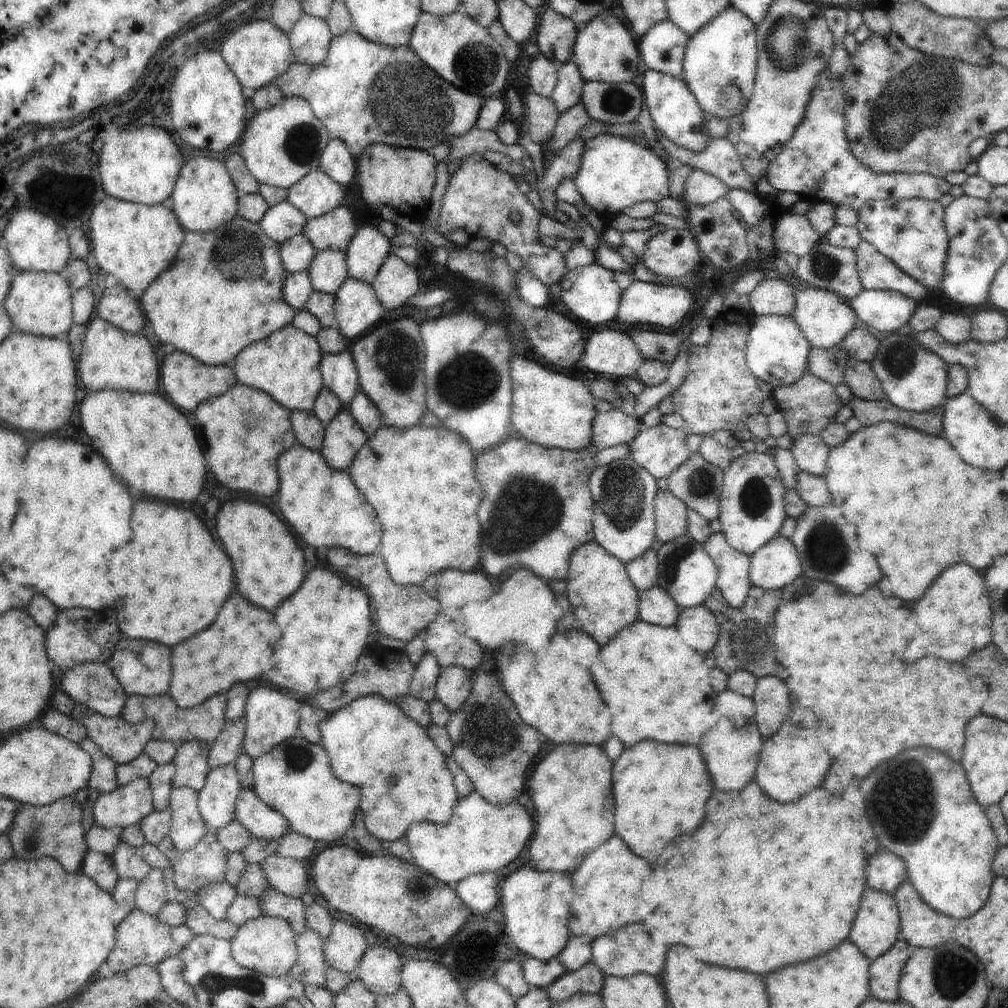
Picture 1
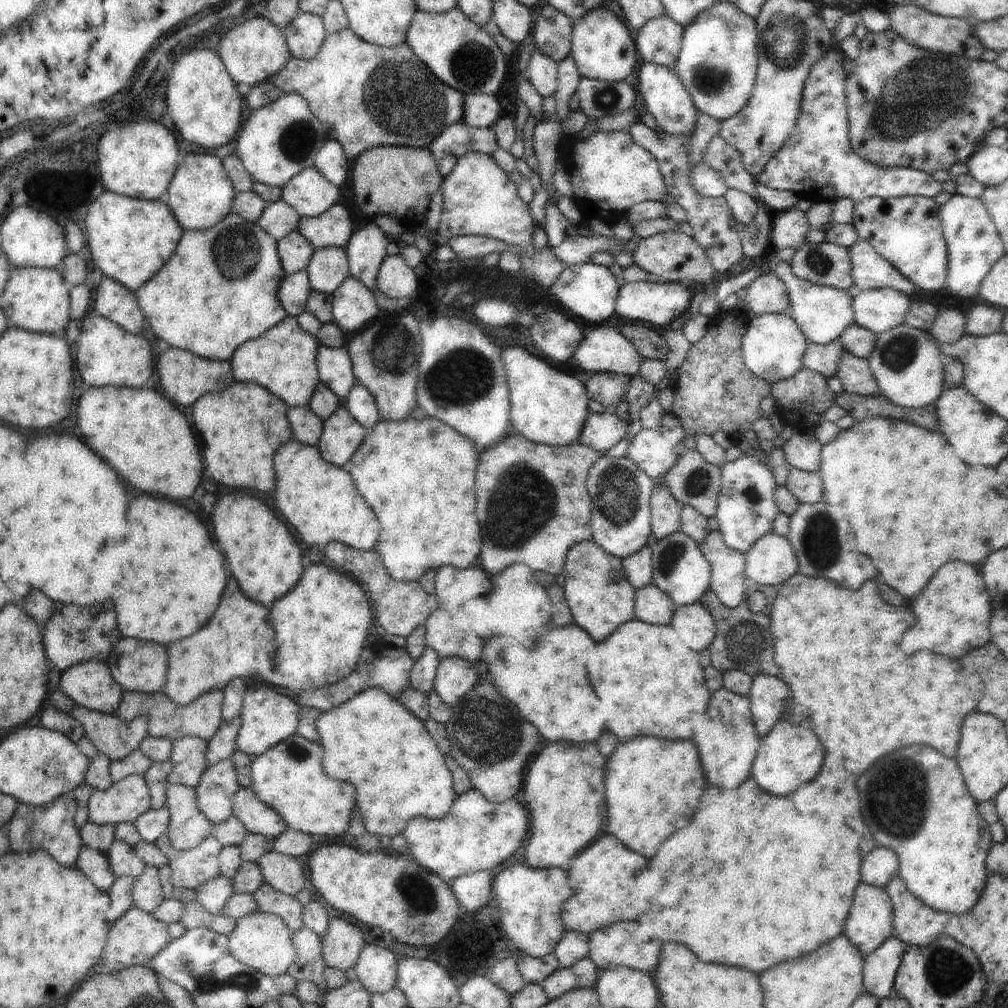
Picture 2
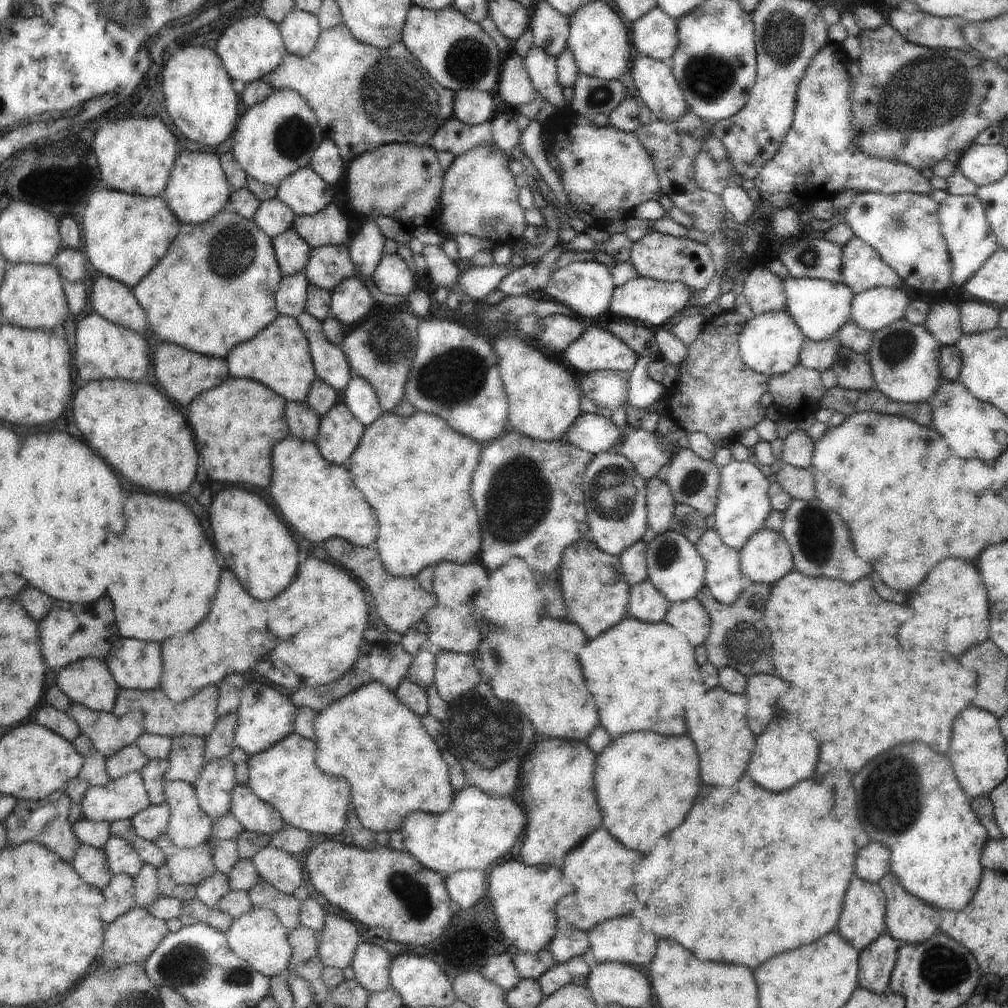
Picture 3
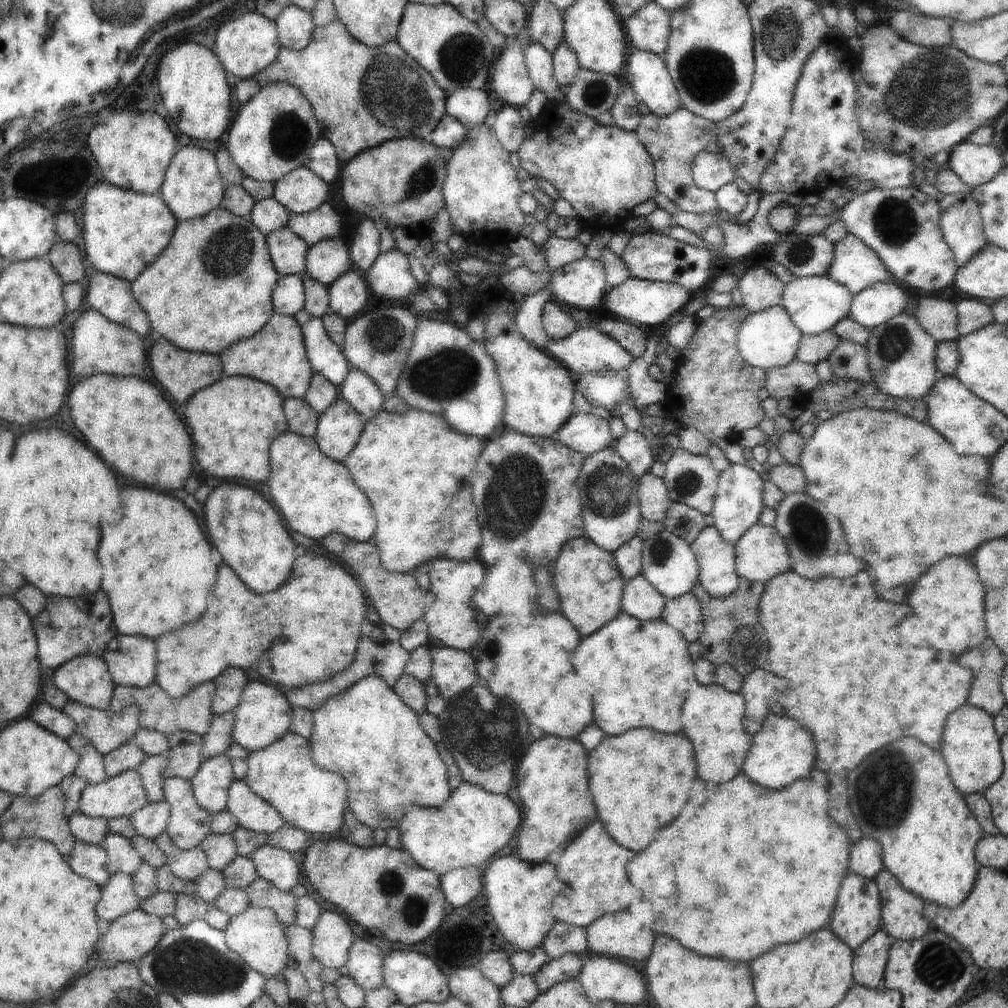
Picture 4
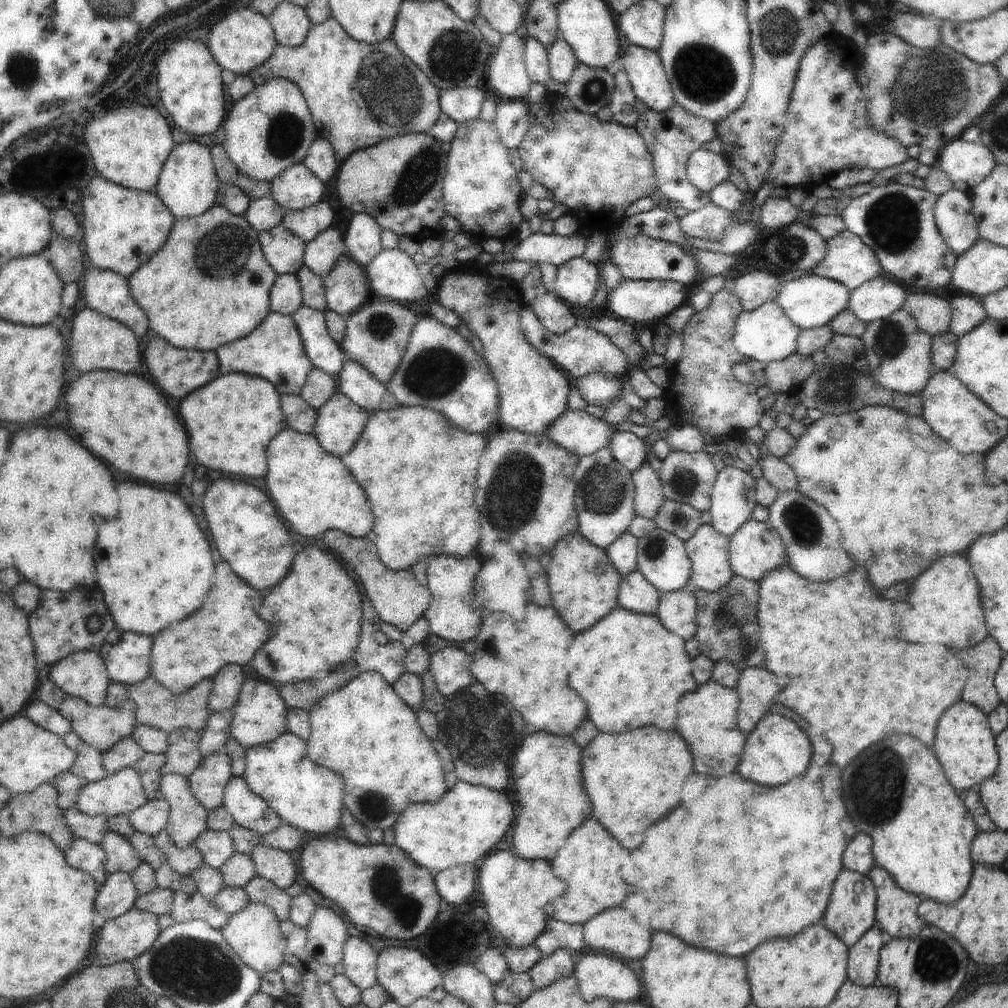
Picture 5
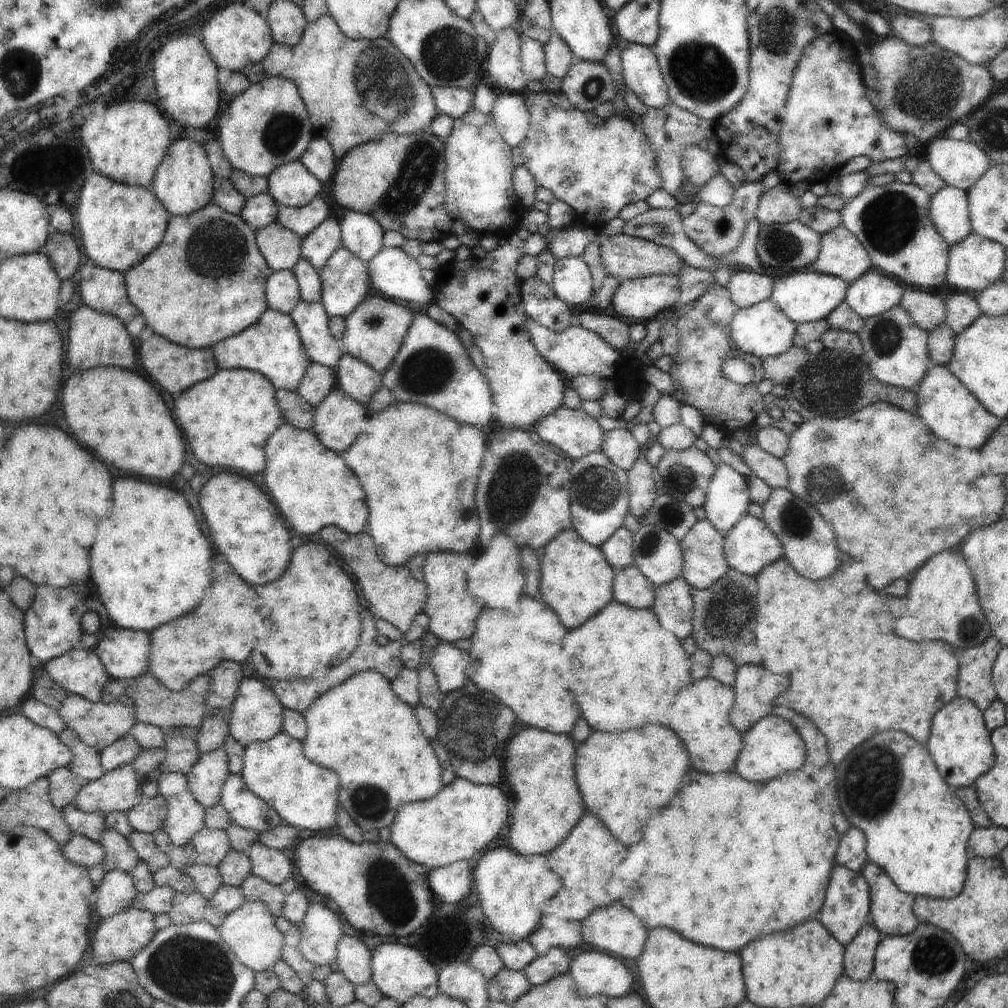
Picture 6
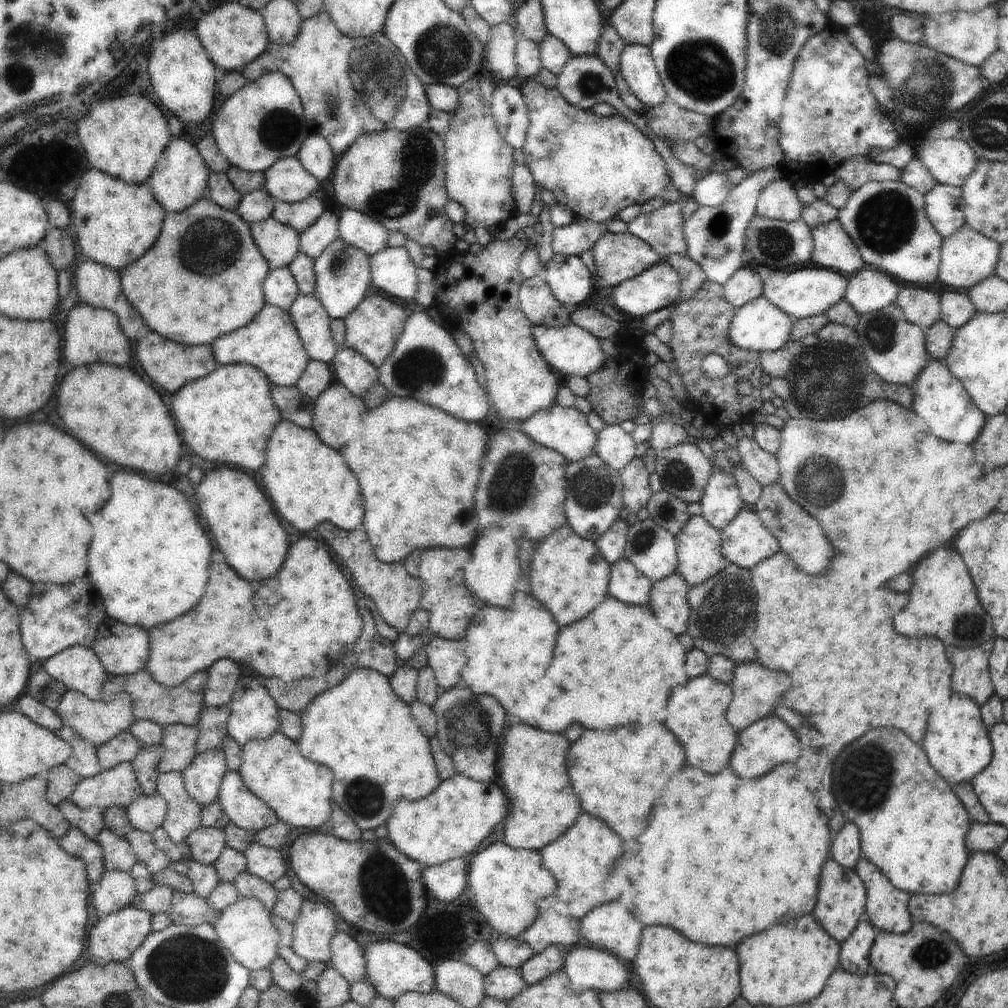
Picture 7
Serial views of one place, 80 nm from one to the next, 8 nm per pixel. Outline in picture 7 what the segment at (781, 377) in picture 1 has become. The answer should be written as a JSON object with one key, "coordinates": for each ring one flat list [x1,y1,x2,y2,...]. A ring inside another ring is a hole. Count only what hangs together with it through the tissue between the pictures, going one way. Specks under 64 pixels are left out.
{"coordinates":[[764,295,751,300,749,303,737,307,730,323,729,337,731,343,741,349,748,349,760,354,782,348,791,340,793,316,775,307]]}

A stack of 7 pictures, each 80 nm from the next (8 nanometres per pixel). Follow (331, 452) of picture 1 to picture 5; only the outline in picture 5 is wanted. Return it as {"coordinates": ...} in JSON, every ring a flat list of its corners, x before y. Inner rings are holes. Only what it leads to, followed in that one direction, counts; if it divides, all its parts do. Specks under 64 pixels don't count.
{"coordinates":[[337,390,318,409,317,424,312,433,326,452,341,457,356,446,371,413]]}

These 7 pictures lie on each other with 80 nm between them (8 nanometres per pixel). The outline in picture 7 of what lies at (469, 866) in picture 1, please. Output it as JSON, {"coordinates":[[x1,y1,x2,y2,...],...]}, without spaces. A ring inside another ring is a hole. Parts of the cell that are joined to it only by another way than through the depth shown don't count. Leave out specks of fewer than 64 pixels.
{"coordinates":[[455,773,424,798,398,800,398,808,394,808,394,816,388,820,390,824,386,824,387,838,412,861,428,868,452,859,468,858,504,816,506,798,494,782,475,781]]}

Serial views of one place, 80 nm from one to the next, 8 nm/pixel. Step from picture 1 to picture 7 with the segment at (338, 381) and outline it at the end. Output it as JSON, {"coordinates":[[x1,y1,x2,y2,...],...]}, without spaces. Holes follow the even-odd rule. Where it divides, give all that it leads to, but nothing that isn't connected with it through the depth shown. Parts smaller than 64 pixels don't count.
{"coordinates":[[299,294,286,309,304,341,309,357,332,363,341,345,333,338,332,318,315,295]]}

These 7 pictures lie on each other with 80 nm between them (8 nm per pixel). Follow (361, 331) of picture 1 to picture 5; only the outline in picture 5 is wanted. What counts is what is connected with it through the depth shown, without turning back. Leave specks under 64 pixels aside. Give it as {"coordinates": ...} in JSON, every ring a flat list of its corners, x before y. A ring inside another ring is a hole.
{"coordinates":[[346,253,333,266,333,269,323,276,325,283,326,310,347,317,354,314,368,298,368,283,364,276,364,267,354,262]]}

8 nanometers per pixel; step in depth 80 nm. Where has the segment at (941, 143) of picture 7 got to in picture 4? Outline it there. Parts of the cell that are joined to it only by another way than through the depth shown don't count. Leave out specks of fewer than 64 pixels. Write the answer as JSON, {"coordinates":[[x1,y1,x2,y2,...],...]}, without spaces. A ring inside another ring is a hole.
{"coordinates":[[959,142,945,164,958,178,972,188,992,180,1005,165,1002,153,994,145]]}

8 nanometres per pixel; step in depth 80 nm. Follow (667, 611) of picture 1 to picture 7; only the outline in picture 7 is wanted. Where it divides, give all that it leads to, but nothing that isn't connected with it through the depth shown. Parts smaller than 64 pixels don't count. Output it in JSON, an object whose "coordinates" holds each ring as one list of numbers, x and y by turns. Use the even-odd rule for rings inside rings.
{"coordinates":[[626,558,610,566,609,596,626,604,649,605,653,580]]}

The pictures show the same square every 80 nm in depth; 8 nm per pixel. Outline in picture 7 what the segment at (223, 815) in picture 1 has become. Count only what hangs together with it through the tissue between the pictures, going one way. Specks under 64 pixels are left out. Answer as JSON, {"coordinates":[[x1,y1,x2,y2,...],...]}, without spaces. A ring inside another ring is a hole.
{"coordinates":[[222,748,198,752,182,773,189,795,202,806,212,804,218,800,222,779,228,774,225,752]]}

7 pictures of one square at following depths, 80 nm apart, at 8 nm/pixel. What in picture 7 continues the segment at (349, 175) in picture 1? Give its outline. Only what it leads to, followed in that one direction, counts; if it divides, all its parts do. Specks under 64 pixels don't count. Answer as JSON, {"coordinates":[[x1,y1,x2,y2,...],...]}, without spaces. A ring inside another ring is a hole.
{"coordinates":[[316,133,310,135,296,156,318,180,326,180,332,174,336,156,323,136]]}

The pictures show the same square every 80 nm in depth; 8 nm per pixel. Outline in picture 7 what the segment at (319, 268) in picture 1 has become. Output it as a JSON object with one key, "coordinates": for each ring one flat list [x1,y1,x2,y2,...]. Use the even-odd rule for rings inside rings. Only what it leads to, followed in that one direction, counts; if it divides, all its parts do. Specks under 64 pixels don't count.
{"coordinates":[[328,211,317,222,300,233,300,252,309,257,319,257,322,251,339,235,339,218]]}

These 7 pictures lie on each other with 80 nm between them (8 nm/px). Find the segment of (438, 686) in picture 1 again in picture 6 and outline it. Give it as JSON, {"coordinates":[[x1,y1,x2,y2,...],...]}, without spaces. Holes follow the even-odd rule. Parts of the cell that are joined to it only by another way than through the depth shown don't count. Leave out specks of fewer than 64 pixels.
{"coordinates":[[440,641,432,650,429,663,436,675,438,686,447,695,465,686,468,668,472,657,468,652,458,649,454,643]]}

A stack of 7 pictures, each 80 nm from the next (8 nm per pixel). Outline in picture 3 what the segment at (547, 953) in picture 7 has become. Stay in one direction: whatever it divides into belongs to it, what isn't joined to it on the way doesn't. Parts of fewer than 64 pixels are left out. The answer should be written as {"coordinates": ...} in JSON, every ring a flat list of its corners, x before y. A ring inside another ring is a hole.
{"coordinates":[[575,956,563,963,556,963,538,978,545,996,555,993,566,985,584,985,590,972,584,957]]}

